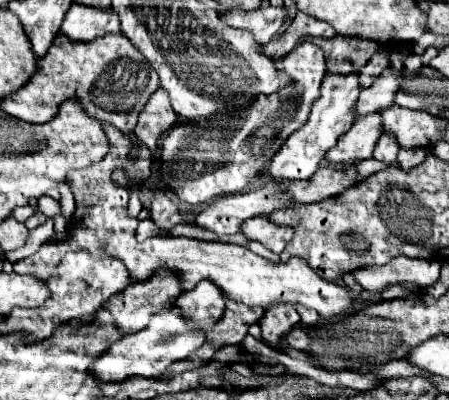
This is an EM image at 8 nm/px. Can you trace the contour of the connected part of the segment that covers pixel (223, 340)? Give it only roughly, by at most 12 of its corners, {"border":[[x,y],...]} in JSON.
{"border":[[226,301],[206,343],[238,345],[252,325],[252,307]]}

